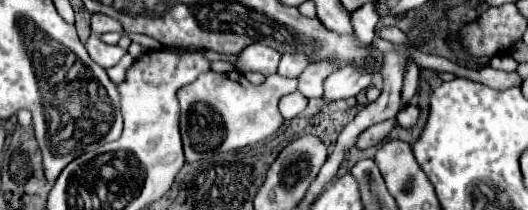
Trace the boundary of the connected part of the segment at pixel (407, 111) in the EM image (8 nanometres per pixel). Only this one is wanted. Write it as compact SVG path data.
M412 104L402 106L400 114L396 116L398 124L400 124L400 126L404 126L404 128L410 128L410 126L416 122L416 118L418 118L418 108L416 108L416 106L412 106Z

